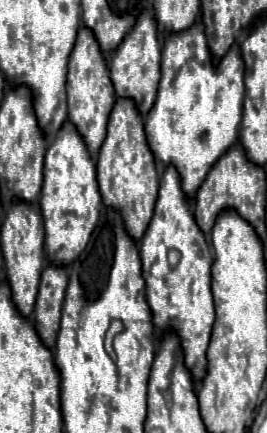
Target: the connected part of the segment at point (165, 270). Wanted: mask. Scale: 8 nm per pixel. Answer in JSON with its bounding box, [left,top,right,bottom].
[140,167,214,383]

